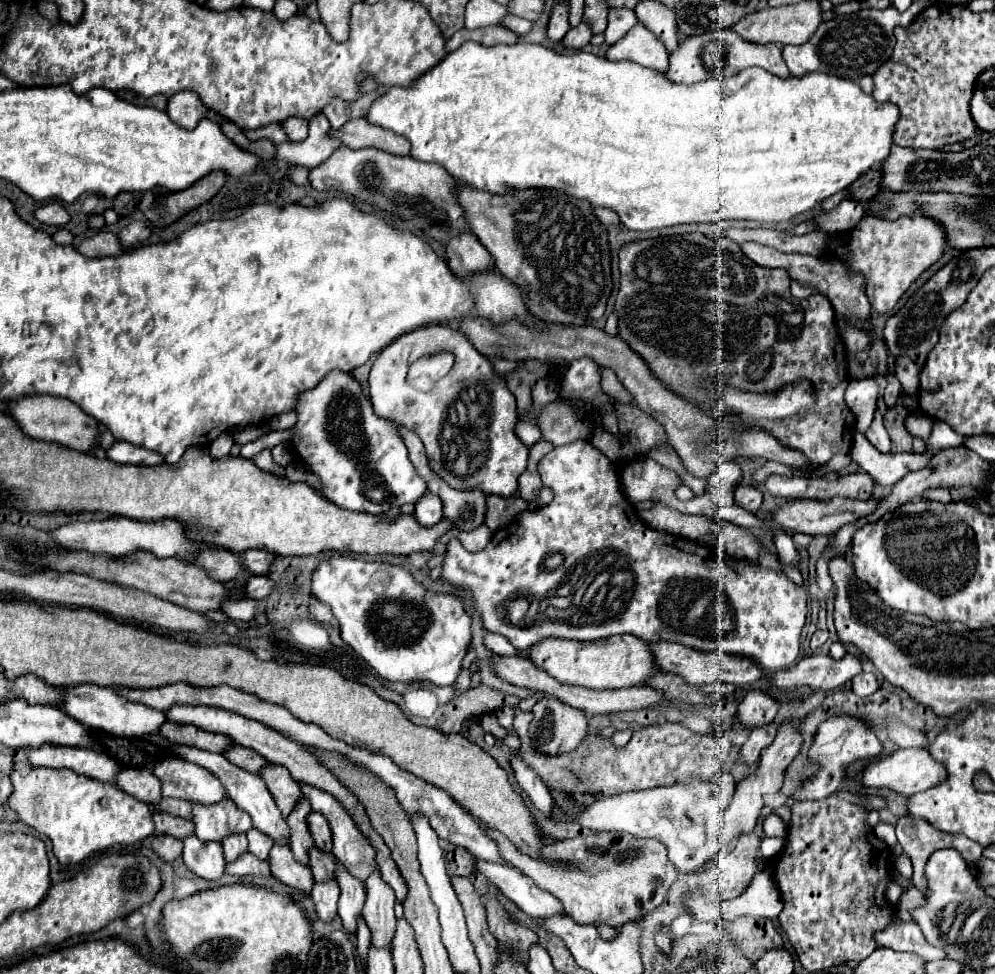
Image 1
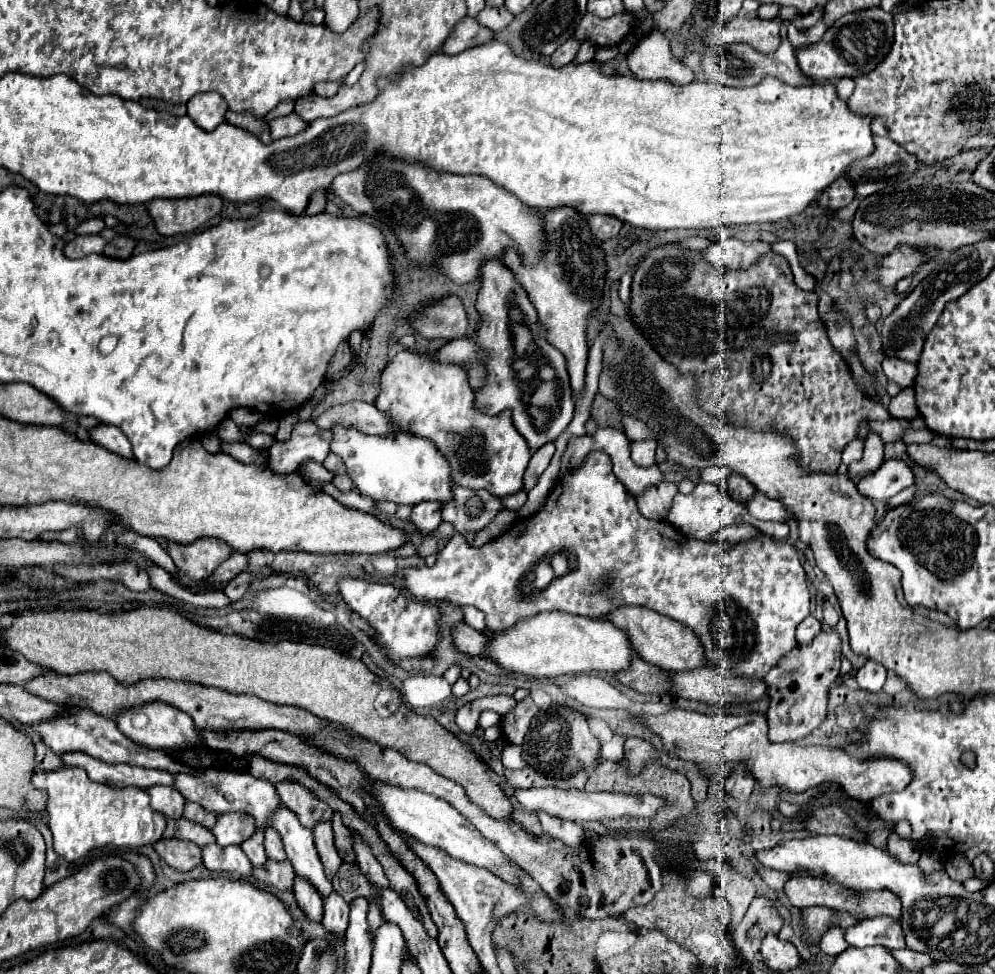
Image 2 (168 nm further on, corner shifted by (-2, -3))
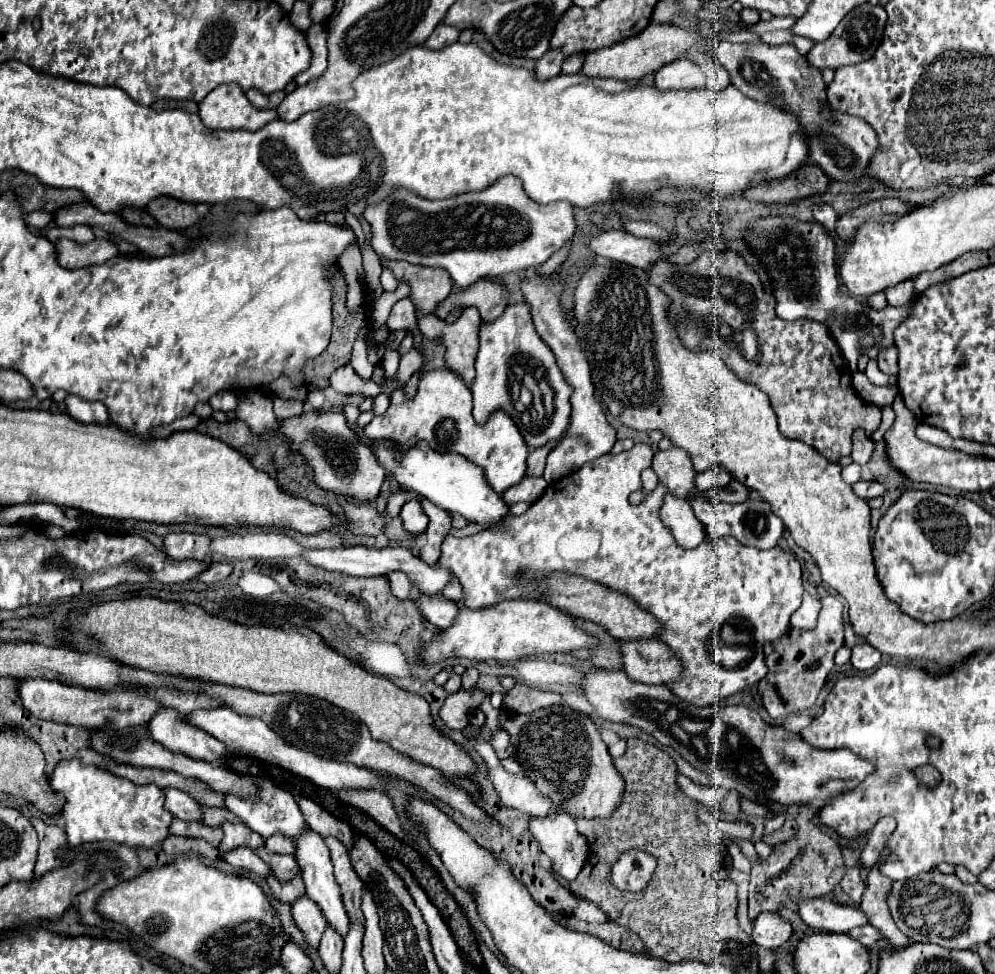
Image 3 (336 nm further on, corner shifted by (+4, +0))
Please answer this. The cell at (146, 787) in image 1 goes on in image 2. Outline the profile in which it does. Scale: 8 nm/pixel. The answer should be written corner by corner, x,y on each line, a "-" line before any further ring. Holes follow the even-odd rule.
152,786
146,792
150,794
150,804
154,810
162,812
166,818
174,818
174,820
182,818
186,798
182,798
178,790
166,788
166,786

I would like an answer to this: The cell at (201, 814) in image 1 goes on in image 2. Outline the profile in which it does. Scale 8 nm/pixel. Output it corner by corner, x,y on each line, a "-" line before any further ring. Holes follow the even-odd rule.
220,814
216,826
212,828
216,842
220,846
240,846
246,838
254,834
254,820
246,814

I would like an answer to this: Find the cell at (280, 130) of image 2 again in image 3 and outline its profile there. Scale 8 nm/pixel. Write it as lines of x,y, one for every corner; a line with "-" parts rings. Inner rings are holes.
220,85
198,103
198,117
208,129
248,129
258,131
266,123
280,119
274,109
256,111
240,87

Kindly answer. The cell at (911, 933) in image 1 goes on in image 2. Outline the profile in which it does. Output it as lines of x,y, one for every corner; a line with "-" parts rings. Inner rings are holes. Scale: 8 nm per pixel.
866,918
858,924
850,924
844,928
844,938
850,946
864,948
864,946
884,946
892,948
906,948
904,932
898,920
892,918

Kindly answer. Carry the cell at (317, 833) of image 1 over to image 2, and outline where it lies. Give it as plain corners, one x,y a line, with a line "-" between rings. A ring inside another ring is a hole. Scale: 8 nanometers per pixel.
336,812
332,818
332,826
334,826
334,844
342,856
344,862
354,862
354,842
352,842
352,830
348,826
344,826
340,814

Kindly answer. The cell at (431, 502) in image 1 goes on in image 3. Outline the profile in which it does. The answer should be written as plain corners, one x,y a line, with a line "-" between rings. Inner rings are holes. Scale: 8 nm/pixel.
412,499
408,501
402,511
400,511
400,519
404,523
404,529
408,533
424,533
426,531
426,525
428,525
428,515
424,513
422,505
418,499

